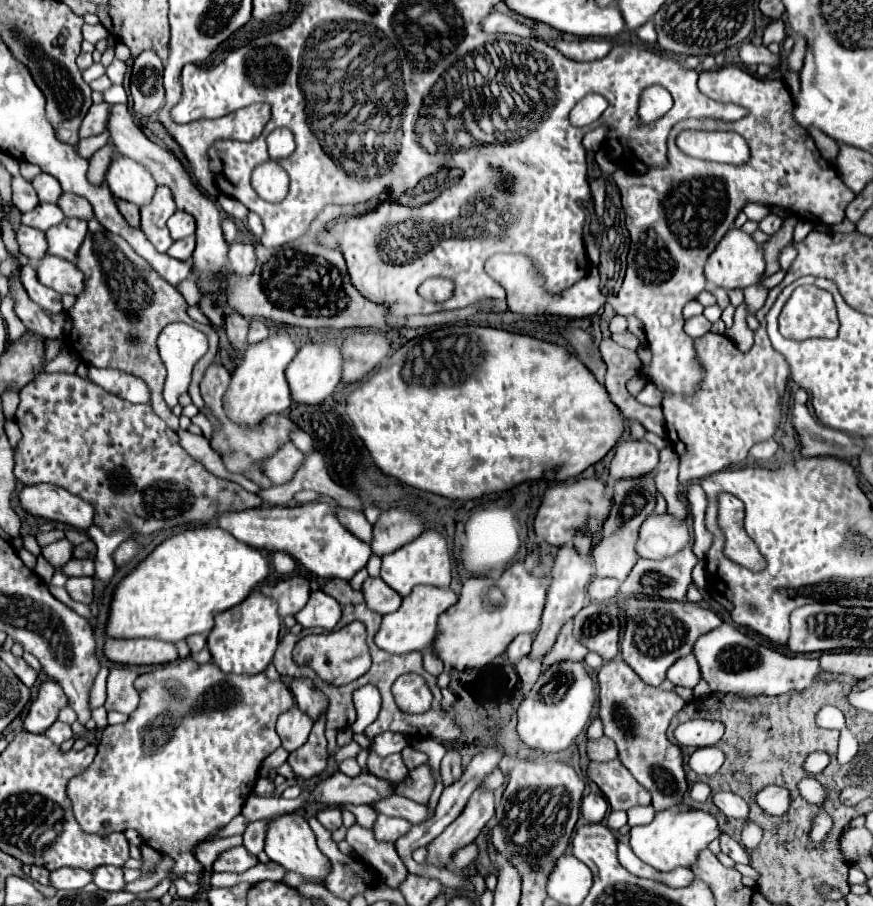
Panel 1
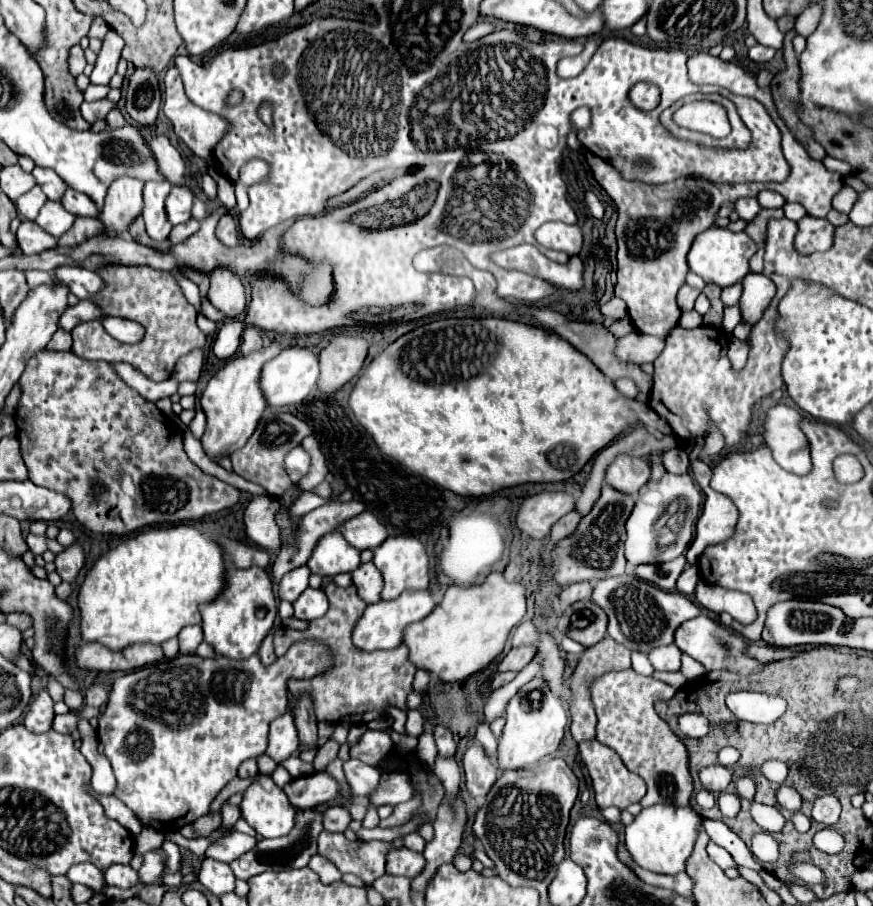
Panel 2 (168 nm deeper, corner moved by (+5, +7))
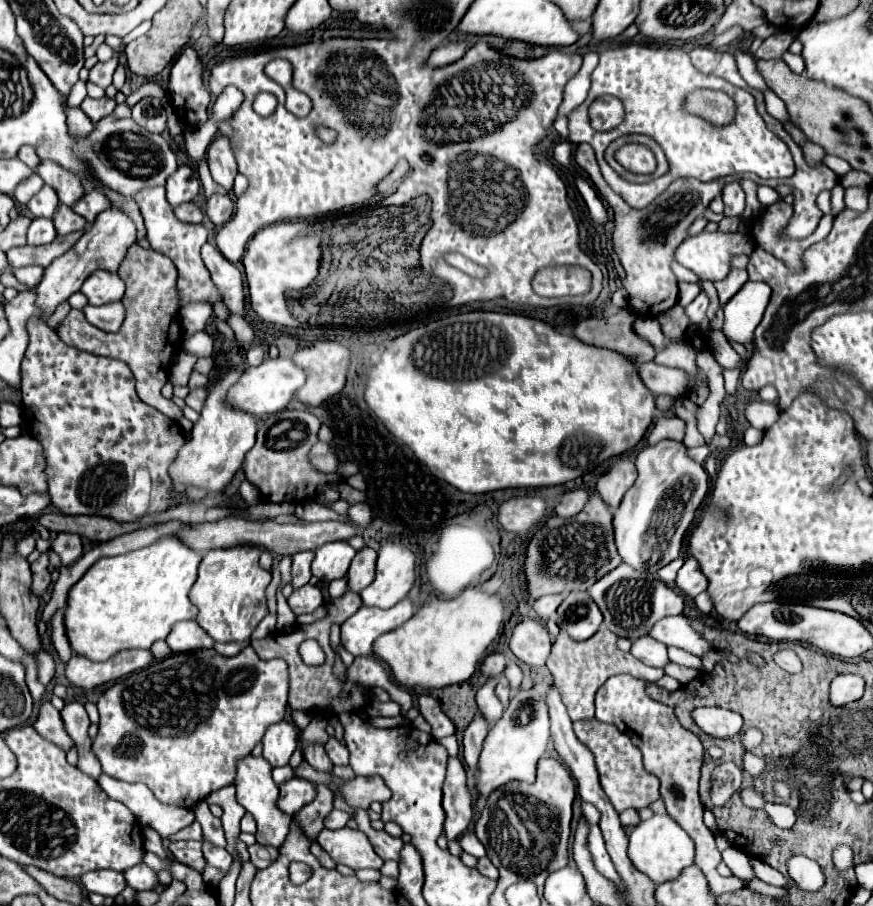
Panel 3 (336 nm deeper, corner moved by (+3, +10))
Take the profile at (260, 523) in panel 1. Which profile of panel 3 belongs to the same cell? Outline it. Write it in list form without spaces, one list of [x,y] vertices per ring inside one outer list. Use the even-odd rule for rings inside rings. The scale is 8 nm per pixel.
[[[331,542],[323,544],[323,548],[315,550],[315,560],[311,566],[313,576],[319,580],[331,582],[337,578],[343,578],[347,574],[347,568],[355,556],[355,550],[349,542]]]

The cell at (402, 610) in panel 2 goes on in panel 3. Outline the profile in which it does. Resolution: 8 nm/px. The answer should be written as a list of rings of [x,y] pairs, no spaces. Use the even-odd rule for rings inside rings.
[[[403,598],[393,608],[375,608],[375,606],[363,606],[353,616],[349,616],[341,626],[341,642],[353,656],[365,656],[373,654],[375,640],[395,630],[397,626],[405,624],[419,606],[415,606],[409,598]]]

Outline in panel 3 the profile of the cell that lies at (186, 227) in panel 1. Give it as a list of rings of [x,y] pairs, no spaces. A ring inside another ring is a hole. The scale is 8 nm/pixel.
[[[179,166],[177,172],[167,178],[167,200],[173,208],[195,200],[199,190],[201,190],[201,182],[195,178],[189,166]]]

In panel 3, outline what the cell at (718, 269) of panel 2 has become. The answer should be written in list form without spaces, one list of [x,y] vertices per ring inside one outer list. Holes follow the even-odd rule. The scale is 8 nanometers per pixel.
[[[701,232],[697,236],[689,236],[675,252],[675,260],[693,270],[701,280],[723,280],[731,272],[731,260],[739,254],[751,254],[755,250],[755,242],[751,240],[751,234],[743,232]]]

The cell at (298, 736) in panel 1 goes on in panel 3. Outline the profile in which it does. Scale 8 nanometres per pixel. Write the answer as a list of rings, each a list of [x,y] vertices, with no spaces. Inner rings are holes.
[[[281,720],[267,728],[263,736],[263,758],[271,766],[285,766],[289,764],[291,754],[299,744],[299,730],[293,722]]]

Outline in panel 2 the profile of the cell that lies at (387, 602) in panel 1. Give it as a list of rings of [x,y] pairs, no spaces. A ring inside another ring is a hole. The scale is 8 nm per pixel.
[[[369,561],[369,563],[361,563],[353,573],[351,573],[353,585],[357,587],[359,597],[365,603],[377,603],[379,601],[379,593],[383,587],[383,577],[379,573],[379,569]]]

